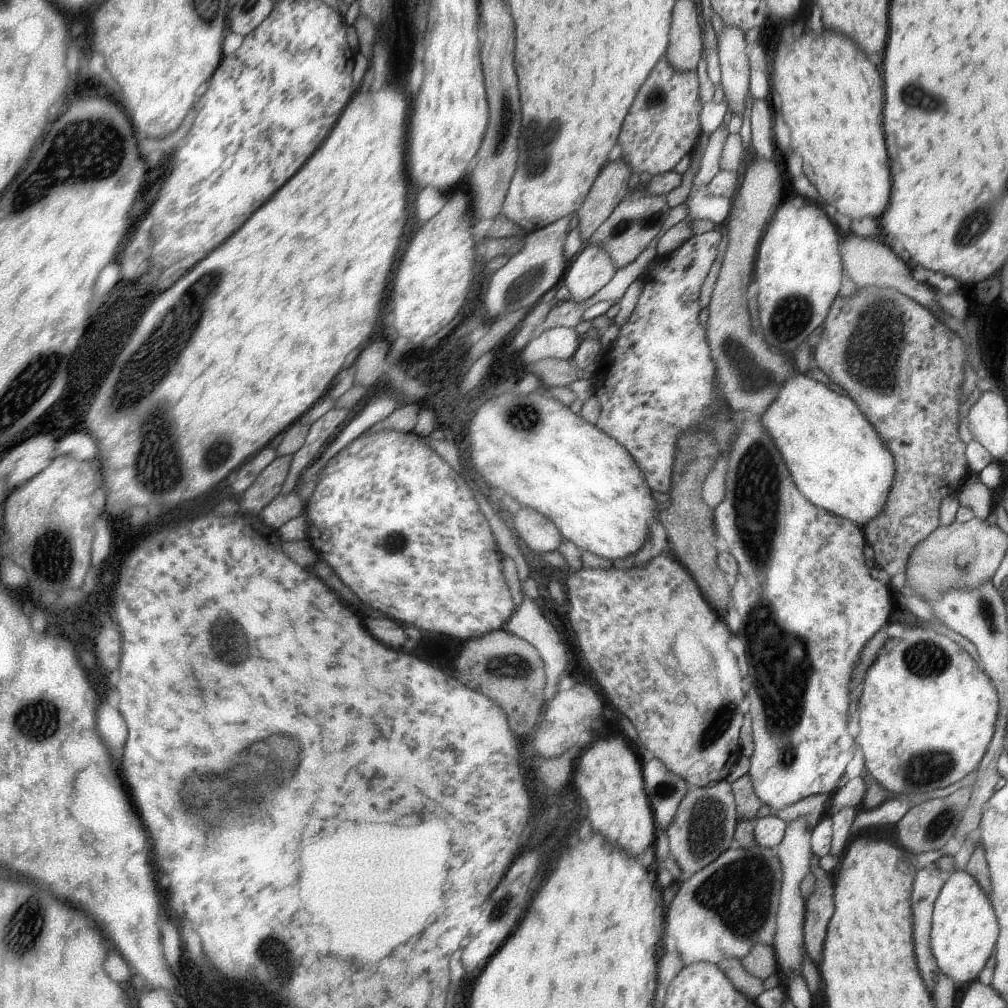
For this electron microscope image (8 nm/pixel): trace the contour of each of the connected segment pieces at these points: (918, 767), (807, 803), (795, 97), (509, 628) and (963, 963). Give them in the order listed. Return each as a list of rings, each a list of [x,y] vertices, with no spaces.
[[[928,624],[924,628],[920,625],[916,627],[906,627],[901,636],[896,638],[888,638],[886,644],[878,653],[877,658],[868,668],[865,680],[862,683],[862,692],[859,698],[858,713],[860,732],[856,737],[856,742],[862,746],[865,758],[865,774],[869,774],[877,780],[891,796],[901,795],[908,797],[917,797],[918,795],[932,792],[938,788],[946,788],[950,784],[964,778],[966,774],[970,774],[976,769],[978,762],[982,761],[982,754],[987,754],[986,746],[994,734],[994,722],[996,714],[998,714],[998,695],[994,688],[994,683],[982,670],[981,666],[976,664],[976,660],[962,648],[958,643],[942,634],[936,634],[934,630],[928,630]]]
[[[836,787],[832,792],[807,796],[796,802],[796,804],[792,804],[792,806],[787,806],[786,808],[782,808],[782,810],[772,810],[770,814],[782,818],[787,824],[790,824],[796,818],[806,818],[808,828],[813,829],[825,814],[824,804],[837,790],[838,788]]]
[[[806,32],[802,38],[798,38],[796,42],[790,44],[782,44],[776,52],[776,60],[774,60],[774,90],[780,94],[782,98],[782,114],[784,120],[790,124],[792,128],[792,148],[795,153],[798,152],[804,160],[804,172],[808,176],[808,180],[818,188],[818,194],[822,200],[826,200],[828,204],[832,204],[840,214],[850,216],[851,220],[862,220],[864,216],[870,218],[878,218],[887,210],[888,200],[890,200],[890,188],[892,188],[892,180],[890,180],[890,160],[888,160],[888,152],[886,152],[886,144],[884,144],[884,124],[882,124],[882,110],[884,110],[884,82],[880,72],[874,68],[872,62],[868,62],[864,50],[860,50],[850,38],[842,36],[842,34],[830,34],[830,32],[822,32],[822,36],[814,36],[810,32]]]
[[[528,596],[523,598],[520,608],[516,609],[516,614],[508,620],[508,624],[505,624],[505,631],[514,634],[514,636],[519,636],[522,640],[530,642],[532,646],[538,649],[538,652],[542,656],[542,660],[545,664],[545,674],[546,674],[546,684],[544,687],[544,709],[548,701],[557,693],[558,683],[562,678],[563,674],[569,670],[566,670],[566,664],[568,664],[568,658],[566,658],[566,648],[556,632],[556,628],[544,618],[544,614],[540,612],[542,608],[537,605],[536,601],[528,598]]]
[[[968,871],[949,874],[935,902],[932,915],[931,946],[939,968],[957,985],[976,980],[994,952],[998,938],[997,913],[982,885]]]

